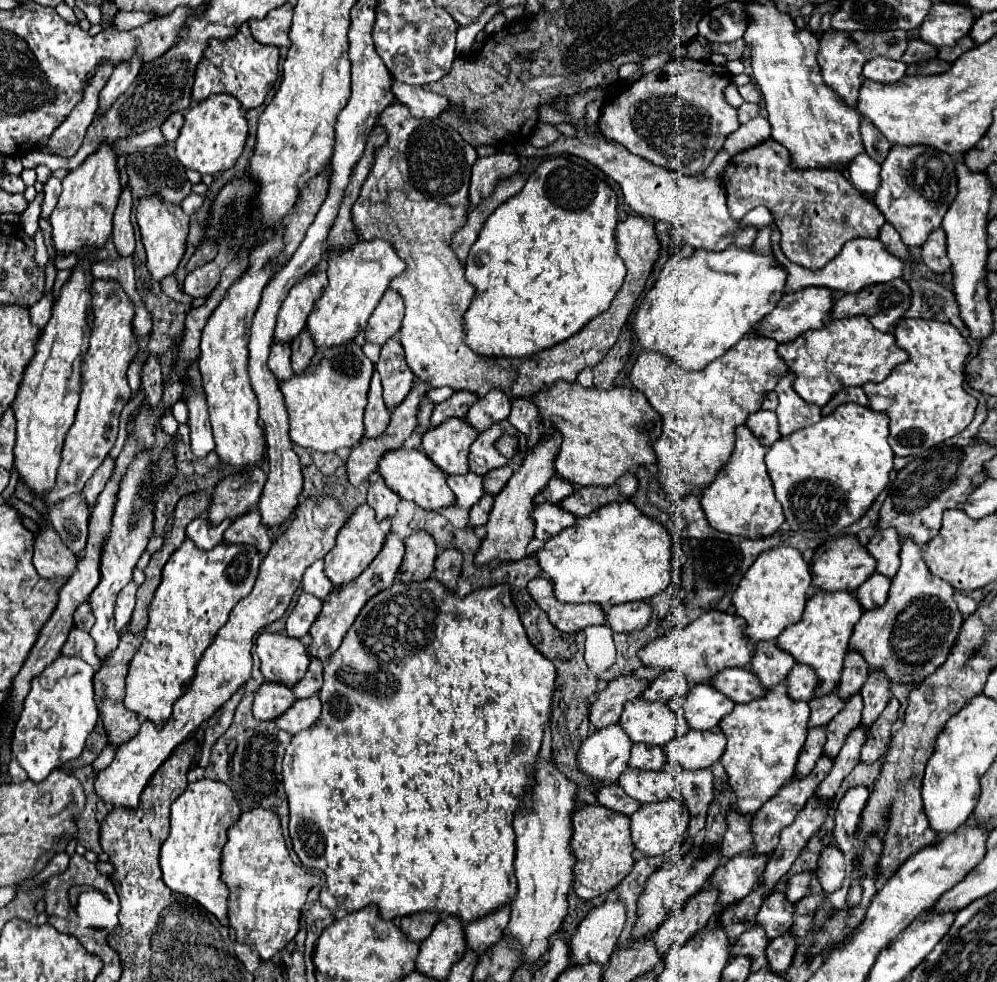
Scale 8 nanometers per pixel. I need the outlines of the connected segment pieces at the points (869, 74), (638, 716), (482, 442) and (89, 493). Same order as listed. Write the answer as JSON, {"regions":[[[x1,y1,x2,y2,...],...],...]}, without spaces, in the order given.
{"regions":[[[876,56,876,58,868,60,862,70,864,78,884,82,884,84,898,82,904,74,906,74,906,64,896,62,896,60,888,60,886,56]],[[634,698,624,706,620,726,630,734,632,742,652,746,664,746,674,736,690,730,666,702,646,702,644,698]],[[500,420,496,424,492,424,486,432,482,432,476,442,470,446,470,470,484,476,488,470,492,468,500,468,500,466,514,466,514,460,506,460,496,448,494,442,502,436,502,434,516,434,514,426,510,424,510,420]],[[106,458,106,460,98,466,98,470,94,472,94,476,86,482,86,486,84,486,84,490,82,490,82,496,86,496,88,508,94,508,96,498,100,496,100,492,102,492,104,486,108,484,112,472,114,472,114,462,112,462,112,458]]]}

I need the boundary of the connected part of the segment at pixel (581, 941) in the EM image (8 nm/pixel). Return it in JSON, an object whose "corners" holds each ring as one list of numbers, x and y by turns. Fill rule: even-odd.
{"corners":[[620,898,604,900,600,906,594,906,570,940,574,964,586,964,586,960,608,964,624,922,626,906]]}

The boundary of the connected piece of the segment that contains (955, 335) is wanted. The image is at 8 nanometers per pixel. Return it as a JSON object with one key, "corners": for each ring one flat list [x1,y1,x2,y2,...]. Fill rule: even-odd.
{"corners":[[904,318,894,330,896,344,910,354,910,360,894,368,880,384,866,382,862,388,870,400,870,408,882,410,890,418,890,446,896,456,916,456,956,434,960,434,974,418,978,400,964,390,964,364,970,354,970,346,962,332,946,322,924,320,924,318]]}

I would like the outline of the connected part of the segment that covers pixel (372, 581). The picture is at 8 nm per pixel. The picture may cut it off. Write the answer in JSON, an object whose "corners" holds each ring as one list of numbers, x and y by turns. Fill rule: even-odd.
{"corners":[[390,532,386,536,386,542,384,542,384,548,380,550,380,554,372,560,372,564,358,576,354,578,352,582,348,584,342,584,342,588,334,588,328,598,324,600,324,606,322,606,322,612,318,614,318,618,314,620,312,628,310,628,310,636,312,636,312,642,310,642,310,658,318,658,322,664,326,664,330,660,330,654,342,644,346,632,350,630,350,626,354,624,356,616,360,614,362,606,374,596,378,594,380,590,386,590,394,584,394,578,400,570,400,564,402,564,402,558,406,554,406,542,396,534,396,532]]}

